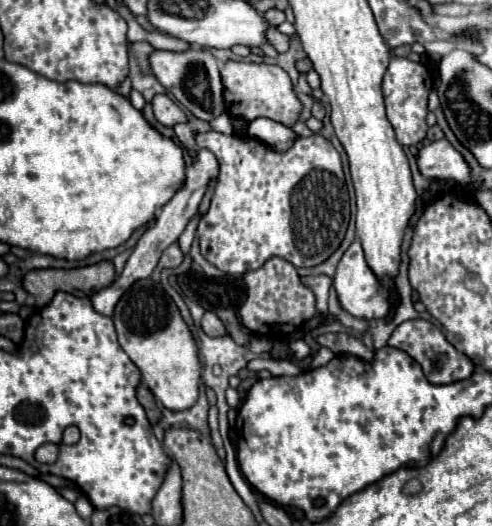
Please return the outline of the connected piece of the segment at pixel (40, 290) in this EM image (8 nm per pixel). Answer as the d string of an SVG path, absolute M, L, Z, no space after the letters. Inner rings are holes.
M99 261L95 265L77 269L35 269L23 279L27 293L35 297L35 307L45 307L57 291L67 291L75 295L95 295L97 291L109 287L115 279L113 261Z

